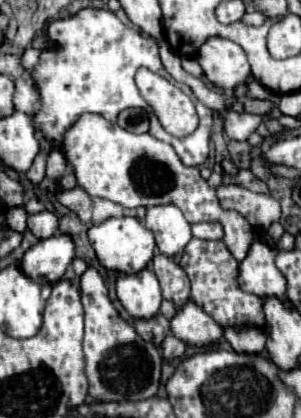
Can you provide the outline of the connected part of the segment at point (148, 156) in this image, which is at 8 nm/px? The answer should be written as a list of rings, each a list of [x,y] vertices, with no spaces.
[[[83,114],[73,130],[65,132],[67,162],[71,164],[79,186],[97,198],[117,202],[125,208],[175,204],[181,208],[189,224],[217,222],[223,226],[223,242],[235,260],[245,260],[251,244],[261,240],[261,232],[255,230],[235,210],[223,210],[217,202],[215,190],[201,178],[197,168],[187,168],[177,158],[171,144],[165,144],[151,134],[133,134],[117,124],[107,122],[97,114]]]

